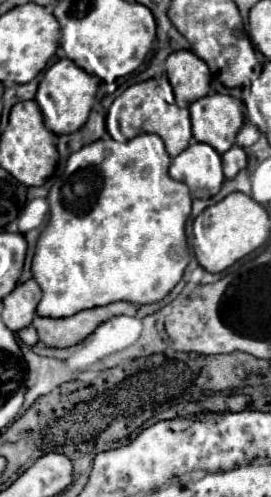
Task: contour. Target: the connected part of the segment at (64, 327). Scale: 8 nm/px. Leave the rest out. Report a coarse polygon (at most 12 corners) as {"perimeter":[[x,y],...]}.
{"perimeter":[[113,302],[69,318],[35,316],[39,340],[69,348],[113,316],[133,316],[137,306]]}

